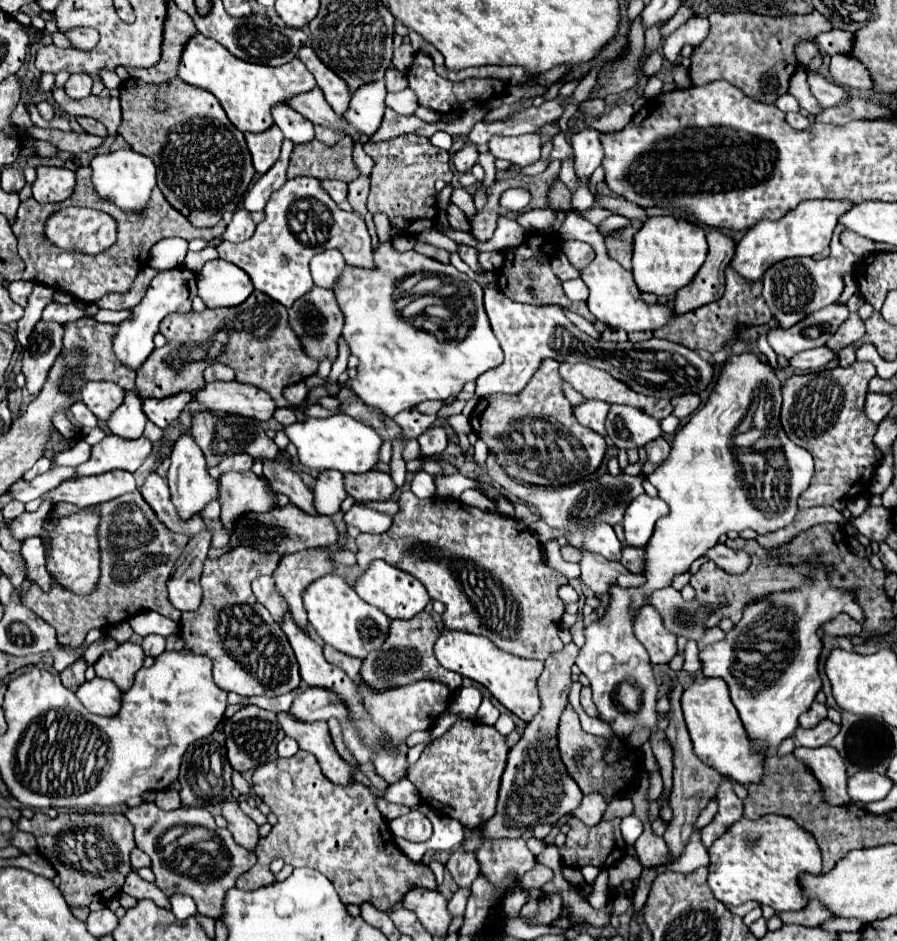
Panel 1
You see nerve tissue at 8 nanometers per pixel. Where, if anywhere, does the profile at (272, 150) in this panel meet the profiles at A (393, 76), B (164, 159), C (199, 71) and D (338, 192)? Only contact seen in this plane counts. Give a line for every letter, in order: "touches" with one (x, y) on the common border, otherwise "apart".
A: apart
B: touches (249, 153)
C: touches (259, 132)
D: apart

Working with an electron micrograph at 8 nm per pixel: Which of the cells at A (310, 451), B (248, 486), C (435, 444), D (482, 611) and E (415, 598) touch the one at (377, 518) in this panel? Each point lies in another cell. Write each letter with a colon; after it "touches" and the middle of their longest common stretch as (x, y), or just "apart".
A: apart
B: apart
C: apart
D: touches (379, 534)
E: apart

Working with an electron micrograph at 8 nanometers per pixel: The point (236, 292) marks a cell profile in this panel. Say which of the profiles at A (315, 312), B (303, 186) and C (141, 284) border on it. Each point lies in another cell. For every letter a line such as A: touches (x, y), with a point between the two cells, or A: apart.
A: apart
B: touches (240, 269)
C: apart

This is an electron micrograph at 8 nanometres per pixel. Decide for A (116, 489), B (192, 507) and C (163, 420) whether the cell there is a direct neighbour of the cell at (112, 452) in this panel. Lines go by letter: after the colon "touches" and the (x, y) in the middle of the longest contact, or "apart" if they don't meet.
A: touches (106, 472)
B: apart
C: apart

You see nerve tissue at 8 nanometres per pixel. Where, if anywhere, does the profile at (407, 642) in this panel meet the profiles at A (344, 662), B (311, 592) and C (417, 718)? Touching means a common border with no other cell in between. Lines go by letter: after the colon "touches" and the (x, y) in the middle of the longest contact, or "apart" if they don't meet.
A: touches (359, 671)
B: touches (382, 642)
C: touches (407, 685)

